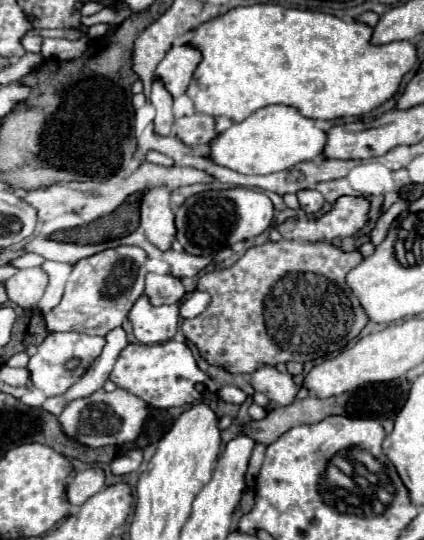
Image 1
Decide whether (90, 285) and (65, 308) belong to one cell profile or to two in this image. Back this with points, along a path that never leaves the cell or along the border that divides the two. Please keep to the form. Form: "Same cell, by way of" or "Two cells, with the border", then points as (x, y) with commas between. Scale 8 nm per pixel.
Same cell, by way of (81, 295)

